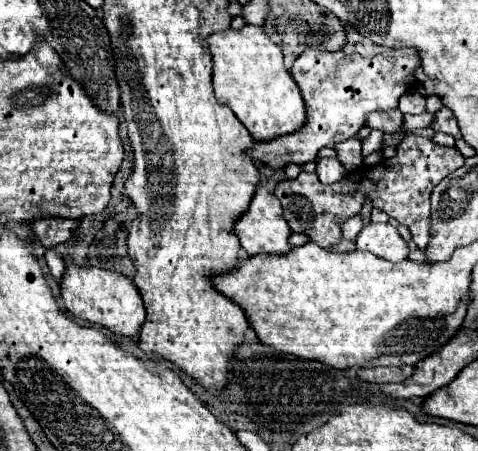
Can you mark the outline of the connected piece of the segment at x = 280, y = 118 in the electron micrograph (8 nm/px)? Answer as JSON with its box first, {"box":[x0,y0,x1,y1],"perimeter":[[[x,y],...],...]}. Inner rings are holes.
{"box":[208,25,306,141],"perimeter":[[[244,25],[242,29],[226,29],[210,35],[208,39],[210,53],[214,57],[214,93],[220,97],[220,103],[226,103],[234,115],[242,121],[242,125],[250,131],[254,141],[270,141],[288,133],[294,133],[306,123],[306,105],[300,95],[296,81],[290,71],[282,63],[282,51],[272,39],[266,35],[264,27]]]}

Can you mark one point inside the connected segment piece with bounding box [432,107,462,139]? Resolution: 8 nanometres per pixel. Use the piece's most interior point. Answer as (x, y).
(445, 122)

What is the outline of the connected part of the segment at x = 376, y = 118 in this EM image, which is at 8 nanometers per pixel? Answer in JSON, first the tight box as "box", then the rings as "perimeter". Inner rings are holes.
{"box":[366,109,402,133],"perimeter":[[[392,109],[392,111],[380,111],[380,113],[372,113],[366,119],[366,125],[370,129],[378,129],[382,133],[398,133],[402,129],[402,113],[400,109]]]}

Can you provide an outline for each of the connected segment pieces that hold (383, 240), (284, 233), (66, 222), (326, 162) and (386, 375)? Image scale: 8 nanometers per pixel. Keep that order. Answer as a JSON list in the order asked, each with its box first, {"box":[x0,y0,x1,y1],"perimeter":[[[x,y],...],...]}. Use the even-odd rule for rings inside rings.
[{"box":[354,223,408,263],"perimeter":[[[370,223],[362,227],[354,243],[356,243],[356,249],[370,251],[392,263],[400,263],[408,257],[406,241],[390,223]]]},{"box":[234,187,292,255],"perimeter":[[[262,187],[256,189],[250,209],[238,219],[234,231],[248,255],[288,253],[292,249],[288,243],[292,231],[282,215],[280,201]]]},{"box":[32,217,78,247],"perimeter":[[[42,217],[32,221],[32,229],[38,235],[44,247],[54,247],[70,239],[70,235],[78,229],[78,219],[62,219],[62,217]]]},{"box":[316,159,346,185],"perimeter":[[[318,159],[316,165],[318,165],[316,173],[324,185],[340,181],[346,175],[346,171],[338,159]]]},{"box":[358,365,414,383],"perimeter":[[[400,365],[400,367],[370,367],[370,369],[358,369],[358,377],[370,383],[400,383],[408,379],[408,375],[414,373],[412,365]]]}]

